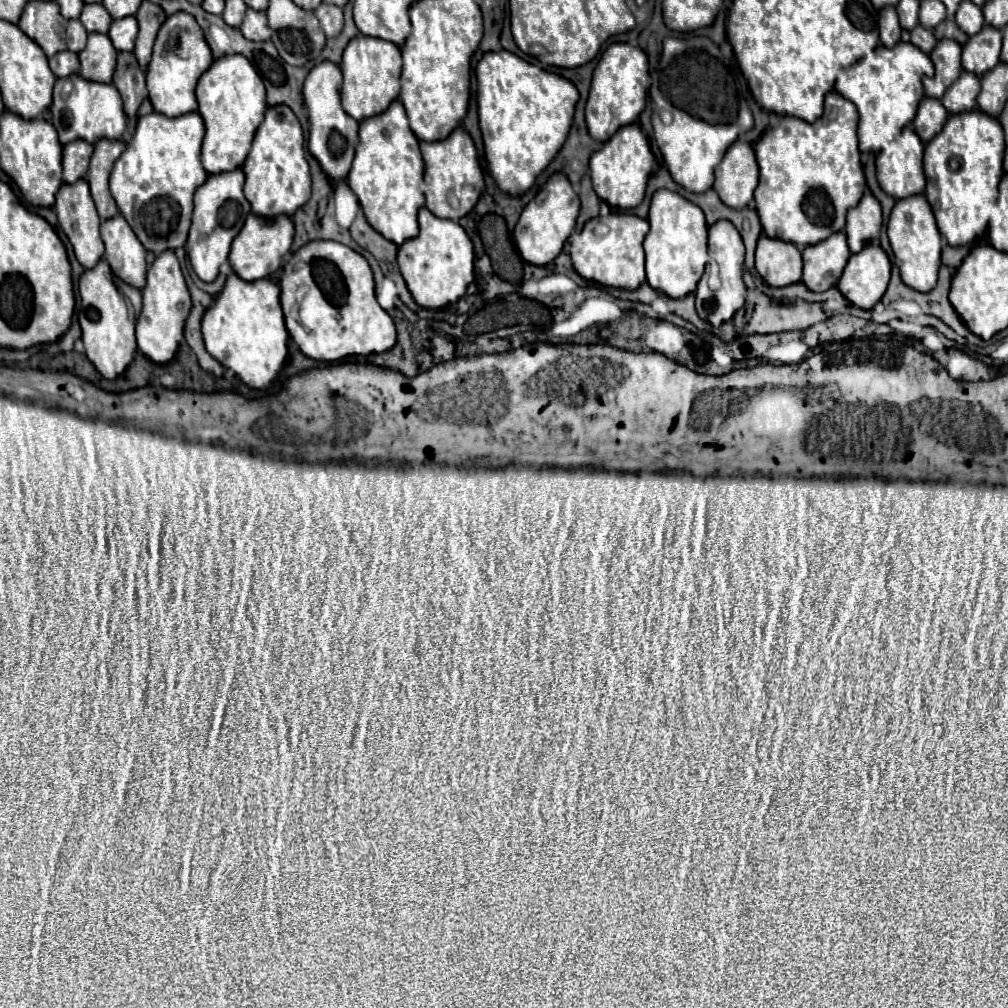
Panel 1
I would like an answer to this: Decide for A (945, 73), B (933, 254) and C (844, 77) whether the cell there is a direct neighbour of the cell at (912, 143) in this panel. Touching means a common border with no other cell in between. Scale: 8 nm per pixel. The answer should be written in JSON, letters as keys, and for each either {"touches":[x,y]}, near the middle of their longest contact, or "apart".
{"A":"apart","B":{"touches":[909,196]},"C":{"touches":[888,144]}}

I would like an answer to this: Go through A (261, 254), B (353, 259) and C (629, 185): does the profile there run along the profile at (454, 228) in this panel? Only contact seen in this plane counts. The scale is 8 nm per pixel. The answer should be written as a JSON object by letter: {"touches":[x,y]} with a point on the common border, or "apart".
{"A":"apart","B":"apart","C":"apart"}

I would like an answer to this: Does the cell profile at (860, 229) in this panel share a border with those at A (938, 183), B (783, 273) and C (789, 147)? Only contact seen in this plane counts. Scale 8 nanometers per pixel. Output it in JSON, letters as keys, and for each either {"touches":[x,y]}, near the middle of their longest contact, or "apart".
{"A":"apart","B":"apart","C":{"touches":[852,207]}}

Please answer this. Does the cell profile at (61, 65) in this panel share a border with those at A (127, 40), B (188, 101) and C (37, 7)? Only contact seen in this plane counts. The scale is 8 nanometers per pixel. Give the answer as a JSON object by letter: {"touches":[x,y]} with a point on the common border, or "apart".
{"A":"apart","B":"apart","C":{"touches":[56,53]}}

